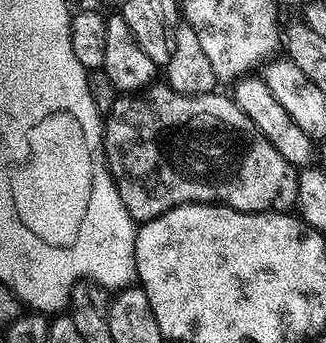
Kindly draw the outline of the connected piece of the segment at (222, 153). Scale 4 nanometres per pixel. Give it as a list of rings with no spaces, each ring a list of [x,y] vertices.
[[[129,93],[118,94],[115,105],[111,105],[104,116],[103,134],[105,164],[133,220],[154,219],[184,203],[211,203],[234,207],[236,211],[289,213],[296,208],[298,168],[290,165],[287,157],[282,157],[279,149],[275,149],[275,145],[271,145],[259,129],[255,129],[251,117],[247,117],[247,113],[243,113],[228,94],[223,93],[219,99],[209,99],[209,103],[217,103],[217,115],[205,115],[205,119],[189,115],[189,119],[181,123],[181,127],[185,127],[185,135],[181,135],[181,131],[177,131],[177,135],[161,135],[161,143],[157,143],[157,147],[149,143],[149,99],[141,99],[141,103],[129,103],[129,100]]]

